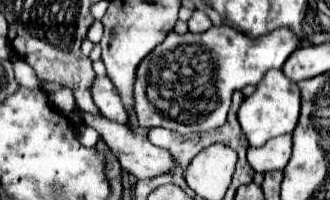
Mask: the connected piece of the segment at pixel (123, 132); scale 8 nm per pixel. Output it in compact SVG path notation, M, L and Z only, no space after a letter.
M81 112L83 114L83 122L85 126L91 126L99 132L101 140L111 148L111 152L117 156L117 160L121 162L121 168L129 174L133 174L135 178L153 178L159 174L165 174L169 170L175 168L175 160L171 158L171 154L159 146L153 146L145 136L133 132L127 124L119 124L119 122L111 122L105 116L95 116L89 112Z

